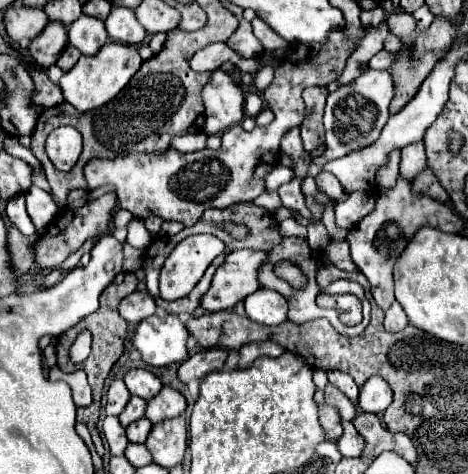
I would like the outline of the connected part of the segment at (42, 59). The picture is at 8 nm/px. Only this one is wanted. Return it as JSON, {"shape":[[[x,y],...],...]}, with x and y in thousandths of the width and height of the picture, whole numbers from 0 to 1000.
{"shape":[[[107,44],[94,57],[94,65],[85,70],[85,78],[68,82],[60,103],[64,103],[68,124],[90,146],[103,146],[107,137],[115,137],[124,129],[124,116],[137,108],[141,95],[145,95],[141,53],[128,53],[124,44]]]}

